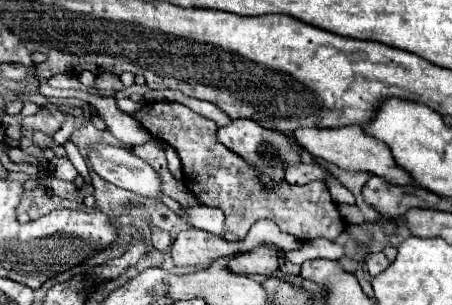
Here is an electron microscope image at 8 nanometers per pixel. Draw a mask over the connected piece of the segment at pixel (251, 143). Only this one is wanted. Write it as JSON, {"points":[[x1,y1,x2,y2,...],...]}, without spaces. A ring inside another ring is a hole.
{"points":[[234,120,228,126,218,130,218,140,232,150,234,154,240,154,246,162,252,162,252,166,256,166,256,170,260,170,262,174,262,182,264,186,272,188,274,184,286,182,284,178,284,166,292,166,292,164,300,164,300,150,294,146,294,138,282,134,282,132,272,132,262,128,260,124,252,122,252,120]]}

